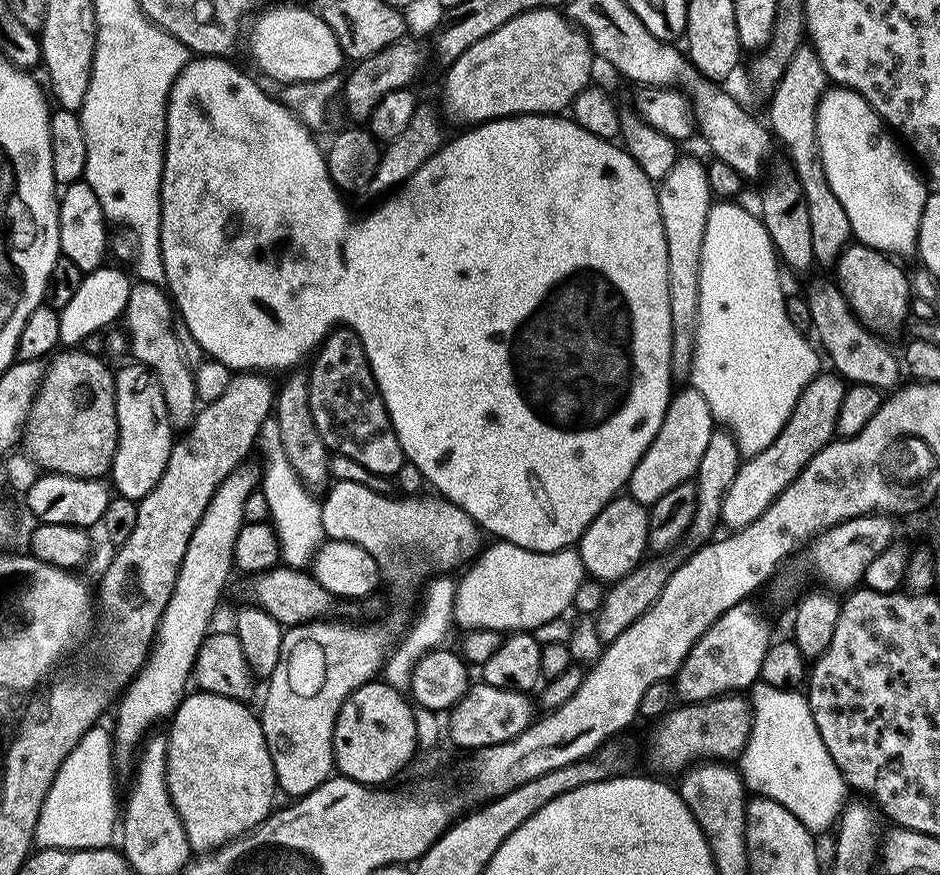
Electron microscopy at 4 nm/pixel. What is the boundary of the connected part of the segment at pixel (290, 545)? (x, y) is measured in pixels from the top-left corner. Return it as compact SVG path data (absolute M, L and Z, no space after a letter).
M275 454L268 460L268 465L262 472L263 503L266 505L270 523L275 529L279 544L279 559L287 567L303 569L311 565L316 549L322 543L322 529L320 527L319 499L315 500L313 493L294 474L290 462L282 454Z

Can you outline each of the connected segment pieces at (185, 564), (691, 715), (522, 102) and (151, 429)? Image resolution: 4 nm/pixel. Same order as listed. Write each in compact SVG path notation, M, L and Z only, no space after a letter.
M248 466L237 468L218 486L214 498L210 498L210 506L206 506L198 526L194 526L194 534L190 534L190 546L186 546L186 558L182 558L182 566L178 570L174 594L170 594L170 602L166 602L166 610L156 628L148 658L123 689L114 708L114 748L119 755L121 752L131 757L153 731L152 724L159 720L167 721L184 699L184 687L190 684L196 655L204 639L210 635L212 615L220 604L220 595L228 584L228 575L234 572L233 548L240 529L246 523L243 507L253 499L252 491L255 488L257 491L257 473L255 476Z
M743 695L715 696L712 700L684 702L679 706L673 707L659 717L653 723L656 725L648 736L648 756L658 771L680 774L685 768L697 762L732 762L739 757L752 729L752 706Z
M535 8L529 12L523 12L518 14L518 18L510 18L510 22L506 22L506 26L498 26L498 30L494 30L494 34L486 34L486 38L482 38L482 42L474 42L474 46L470 46L470 50L466 50L466 54L462 54L457 60L453 60L447 65L448 73L444 76L443 115L449 121L452 119L457 120L460 124L464 124L460 126L475 126L490 120L503 120L506 116L563 113L565 109L572 105L576 95L582 89L589 87L591 80L588 79L592 76L592 60L594 61L594 53L591 44L588 43L587 36L573 25L563 11L555 8Z
M128 362L125 368L117 367L114 375L120 437L112 459L110 484L119 495L138 502L154 490L158 478L162 478L162 470L166 470L166 462L170 462L174 429L166 410L166 398L162 398L162 382L158 382L154 370L139 362Z

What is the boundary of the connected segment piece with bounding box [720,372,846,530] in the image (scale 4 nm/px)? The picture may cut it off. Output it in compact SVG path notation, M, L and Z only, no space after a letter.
M820 372L807 384L798 398L786 426L774 443L758 455L745 459L721 506L721 521L730 530L739 530L754 522L809 464L810 458L831 443L836 433L838 412L844 397L845 381L834 372Z

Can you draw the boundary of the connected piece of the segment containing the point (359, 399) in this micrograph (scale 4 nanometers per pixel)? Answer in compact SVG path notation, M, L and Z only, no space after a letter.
M347 326L333 328L311 364L310 414L314 414L314 426L318 426L318 434L322 434L329 453L353 459L375 475L395 477L405 462L404 451L356 331Z

